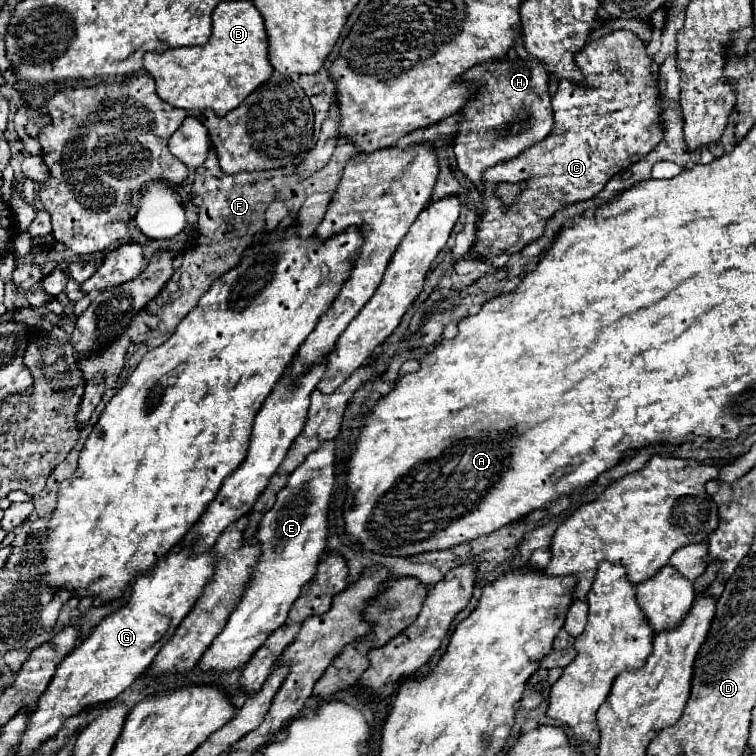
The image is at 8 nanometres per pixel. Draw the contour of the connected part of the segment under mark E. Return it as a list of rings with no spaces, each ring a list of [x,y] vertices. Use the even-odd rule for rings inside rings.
[[[326,440],[318,450],[290,474],[286,486],[276,494],[276,504],[264,514],[258,530],[262,556],[246,586],[242,602],[230,614],[224,630],[214,638],[200,658],[202,670],[232,672],[266,642],[270,632],[286,622],[288,610],[300,596],[300,590],[318,570],[320,554],[326,550],[328,504],[334,490],[334,450],[338,440]]]

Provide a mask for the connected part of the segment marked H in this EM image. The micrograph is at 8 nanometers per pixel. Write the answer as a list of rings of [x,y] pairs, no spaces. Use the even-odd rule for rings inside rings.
[[[512,52],[504,58],[504,60],[498,60],[498,62],[486,62],[486,64],[480,64],[480,66],[474,66],[472,70],[468,70],[464,74],[464,80],[472,80],[472,82],[478,82],[478,92],[476,92],[476,100],[470,100],[462,112],[466,112],[466,120],[463,120],[457,131],[457,134],[452,142],[452,148],[454,154],[456,154],[456,164],[458,164],[458,170],[468,176],[474,186],[478,188],[480,194],[484,194],[484,180],[482,180],[482,174],[486,172],[486,168],[490,166],[496,166],[496,162],[508,162],[512,158],[516,158],[518,154],[522,154],[528,146],[532,144],[538,144],[542,142],[552,126],[554,126],[554,120],[552,120],[552,104],[550,104],[550,82],[548,82],[548,72],[544,70],[544,66],[534,60],[530,54],[526,58],[520,58],[520,56],[512,56]],[[528,110],[528,121],[525,127],[517,134],[512,134],[512,122],[516,120],[516,116],[520,112]]]

